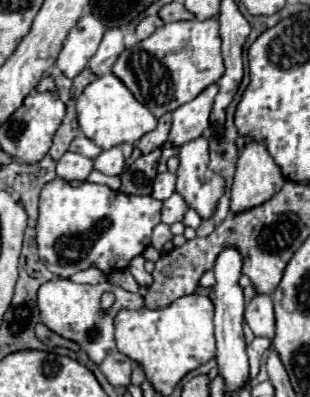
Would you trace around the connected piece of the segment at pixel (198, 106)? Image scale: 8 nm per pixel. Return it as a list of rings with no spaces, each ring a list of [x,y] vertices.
[[[218,84],[208,86],[202,94],[198,94],[194,100],[182,104],[172,112],[172,130],[168,142],[174,146],[182,146],[198,136],[202,136],[210,128],[210,110],[214,96],[218,92]]]

